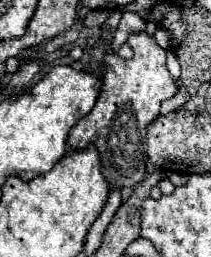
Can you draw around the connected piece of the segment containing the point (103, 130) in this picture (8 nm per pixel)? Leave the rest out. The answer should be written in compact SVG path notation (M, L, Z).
M132 33L128 45L134 51L132 59L122 59L116 53L106 53L102 65L102 87L96 105L88 115L76 121L68 143L72 149L84 149L90 141L98 147L102 157L102 171L114 187L130 187L144 179L146 171L146 127L160 113L160 103L170 99L178 87L174 85L166 67L166 49L158 45L154 35Z

